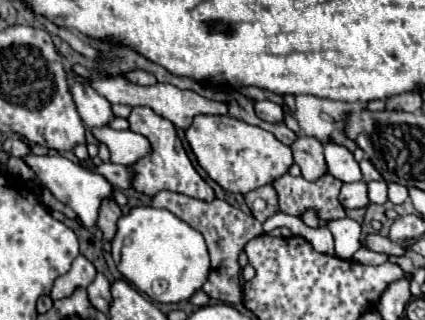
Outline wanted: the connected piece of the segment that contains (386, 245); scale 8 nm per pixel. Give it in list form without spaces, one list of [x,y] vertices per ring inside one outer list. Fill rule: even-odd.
[[[372,234],[364,238],[368,248],[380,254],[388,254],[388,256],[396,256],[396,254],[406,254],[406,248],[402,246],[402,242],[392,242],[390,238],[384,238],[380,234]]]

